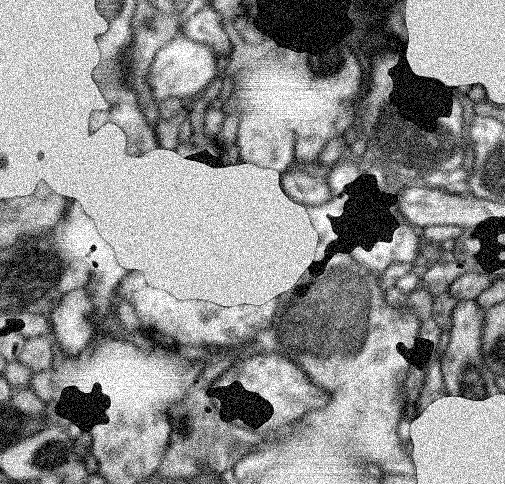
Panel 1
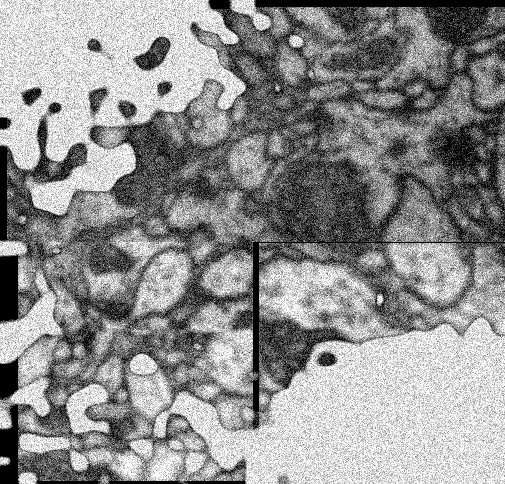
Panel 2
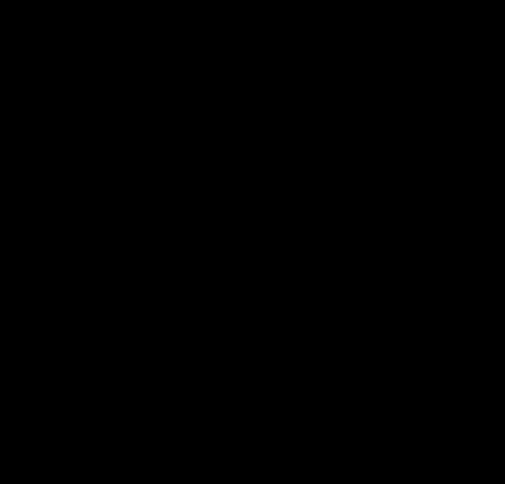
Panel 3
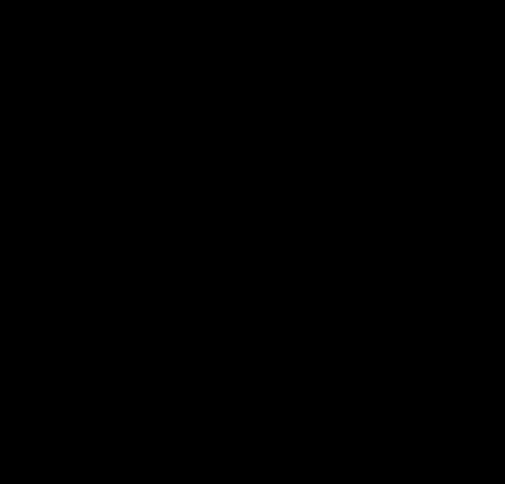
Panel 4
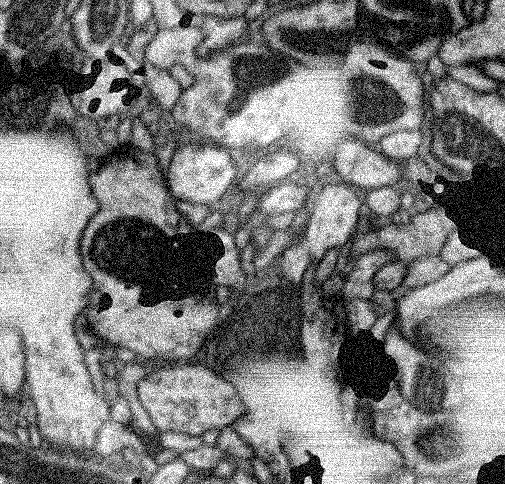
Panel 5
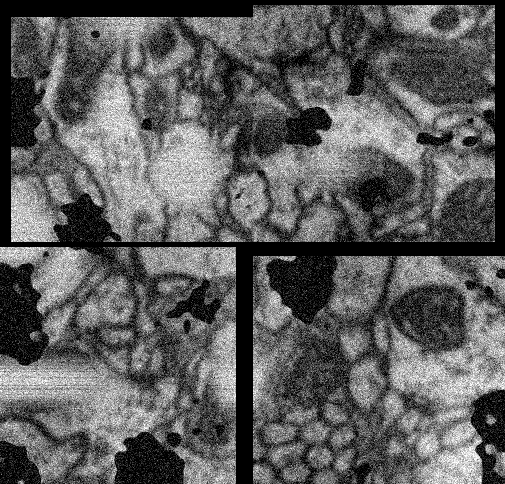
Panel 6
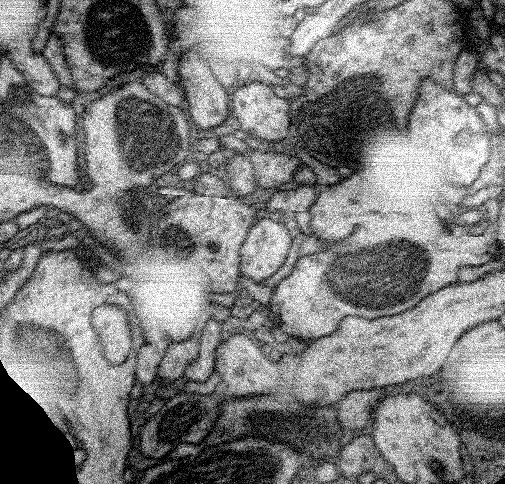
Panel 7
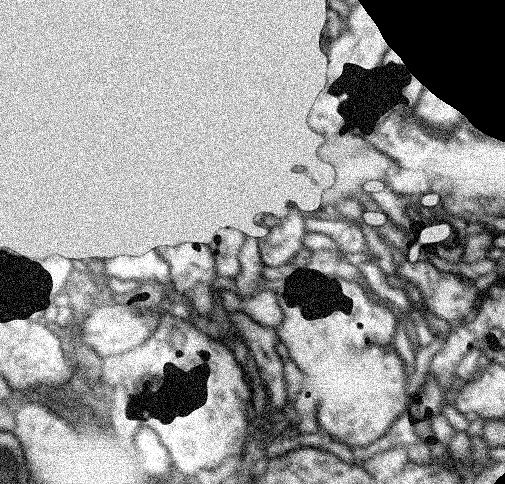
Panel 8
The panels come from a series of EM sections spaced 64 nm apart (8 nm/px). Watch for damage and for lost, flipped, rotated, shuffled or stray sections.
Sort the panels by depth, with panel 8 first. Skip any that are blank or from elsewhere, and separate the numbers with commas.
8, 6, 2, 1, 7, 5

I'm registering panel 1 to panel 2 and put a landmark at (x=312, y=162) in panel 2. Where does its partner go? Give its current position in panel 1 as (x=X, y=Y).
(x=373, y=299)

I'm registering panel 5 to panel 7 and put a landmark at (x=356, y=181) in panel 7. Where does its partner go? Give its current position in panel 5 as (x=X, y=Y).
(x=212, y=314)

